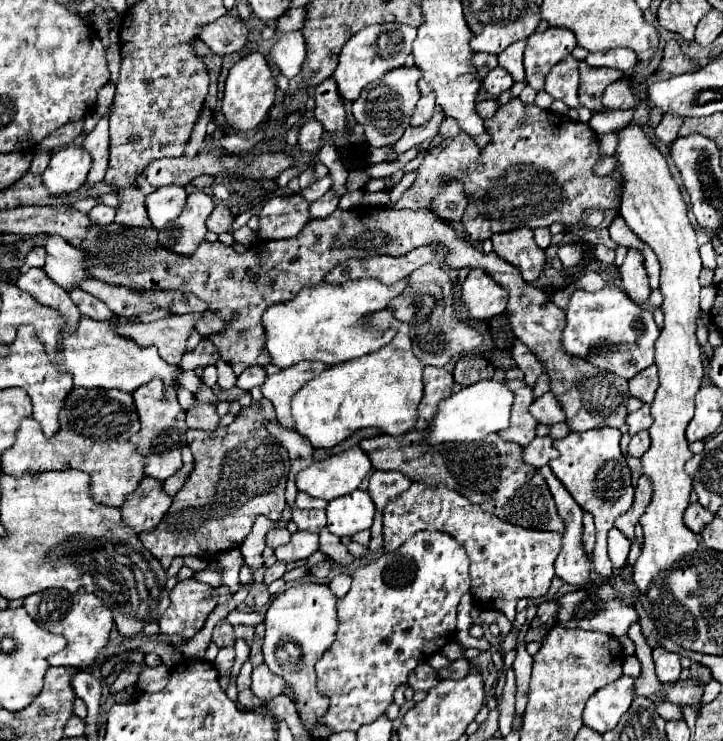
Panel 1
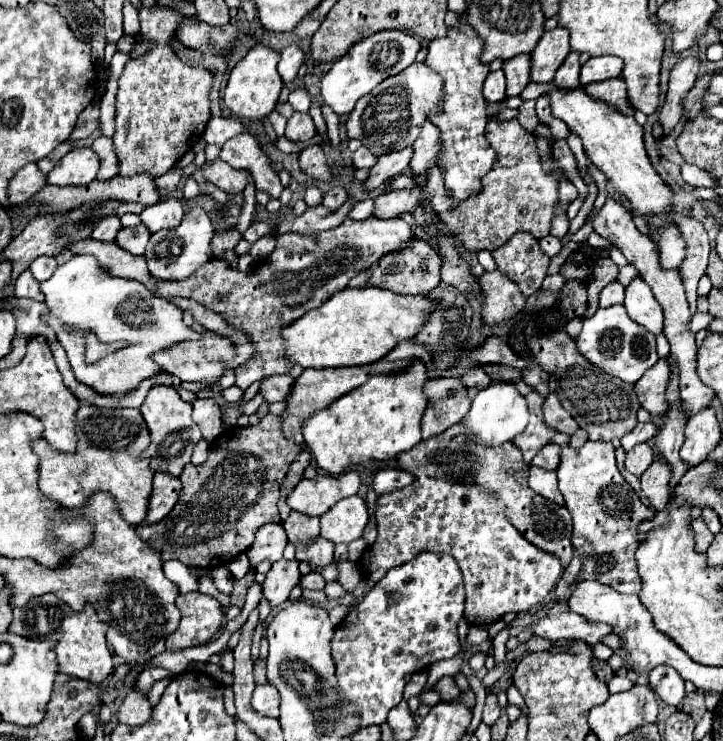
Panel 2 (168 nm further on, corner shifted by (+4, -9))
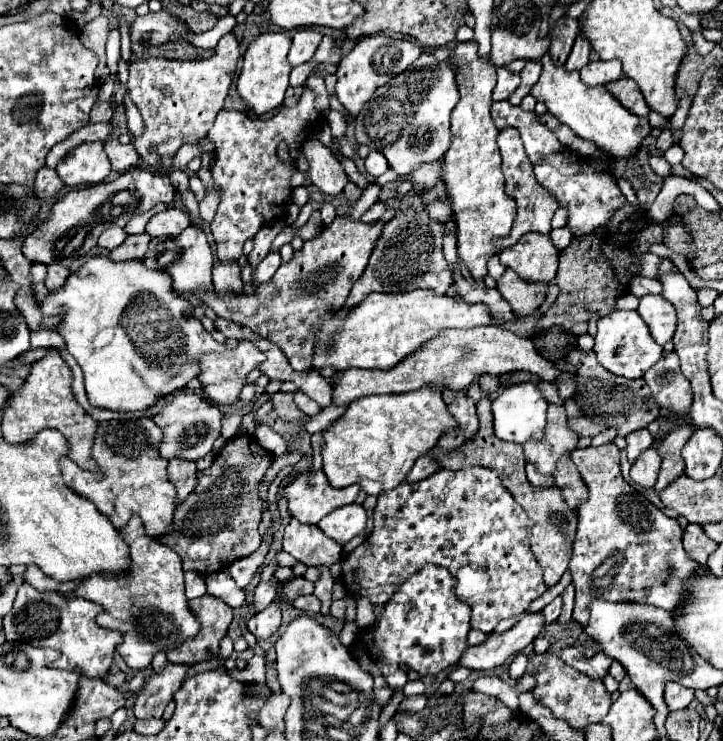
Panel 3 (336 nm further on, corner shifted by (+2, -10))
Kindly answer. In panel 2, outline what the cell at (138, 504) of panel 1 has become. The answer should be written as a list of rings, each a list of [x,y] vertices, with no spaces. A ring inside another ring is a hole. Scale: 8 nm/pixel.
[[[158,471],[154,475],[154,491],[152,491],[152,503],[148,505],[148,515],[144,523],[156,523],[162,517],[166,517],[172,507],[178,501],[178,495],[182,491],[182,483],[178,477],[166,473],[166,471]]]

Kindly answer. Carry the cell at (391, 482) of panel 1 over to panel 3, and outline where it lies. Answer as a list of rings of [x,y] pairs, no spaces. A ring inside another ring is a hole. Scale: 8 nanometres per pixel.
[[[422,456],[418,458],[418,462],[414,462],[414,468],[410,472],[410,476],[406,476],[406,482],[418,482],[424,480],[426,476],[434,474],[436,470],[440,470],[440,466],[436,462],[430,460],[430,456]]]

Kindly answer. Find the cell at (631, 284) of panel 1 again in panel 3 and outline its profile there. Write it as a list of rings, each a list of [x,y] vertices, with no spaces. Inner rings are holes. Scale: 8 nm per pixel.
[[[646,294],[640,298],[638,314],[648,324],[650,334],[658,344],[664,346],[668,340],[672,340],[676,330],[676,310],[672,302],[666,302],[662,296]]]

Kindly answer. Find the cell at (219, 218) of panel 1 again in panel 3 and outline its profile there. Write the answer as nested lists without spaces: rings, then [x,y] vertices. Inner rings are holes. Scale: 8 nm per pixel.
[[[216,262],[212,268],[214,288],[218,292],[242,292],[242,278],[238,262]]]

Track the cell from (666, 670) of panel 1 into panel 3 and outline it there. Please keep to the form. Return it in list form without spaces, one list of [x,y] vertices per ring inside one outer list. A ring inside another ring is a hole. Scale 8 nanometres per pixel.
[[[668,682],[666,690],[664,690],[664,700],[670,710],[688,708],[690,702],[694,700],[694,690],[690,690],[678,682]]]

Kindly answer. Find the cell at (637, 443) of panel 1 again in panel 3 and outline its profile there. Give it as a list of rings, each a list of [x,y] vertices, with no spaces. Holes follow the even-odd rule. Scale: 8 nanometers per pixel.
[[[650,448],[650,450],[644,450],[636,458],[636,462],[632,462],[630,478],[644,488],[652,488],[658,478],[658,470],[660,470],[660,456],[656,448]]]

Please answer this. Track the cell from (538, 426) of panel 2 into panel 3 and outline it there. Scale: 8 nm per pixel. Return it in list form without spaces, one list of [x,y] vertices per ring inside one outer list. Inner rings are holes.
[[[548,404],[548,420],[544,438],[526,442],[524,456],[526,462],[534,462],[536,470],[542,474],[552,474],[554,464],[562,454],[568,454],[576,448],[578,436],[566,426],[566,412],[558,404]]]

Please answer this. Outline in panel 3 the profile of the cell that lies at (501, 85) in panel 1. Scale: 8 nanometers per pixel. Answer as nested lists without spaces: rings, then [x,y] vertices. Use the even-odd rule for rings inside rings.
[[[498,68],[498,82],[492,92],[494,100],[508,100],[508,96],[518,88],[520,76],[514,72],[508,72],[506,68]]]

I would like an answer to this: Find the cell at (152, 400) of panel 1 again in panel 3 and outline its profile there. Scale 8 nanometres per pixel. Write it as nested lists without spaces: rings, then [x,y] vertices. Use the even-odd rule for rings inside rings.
[[[180,392],[176,394],[154,418],[152,418],[164,432],[160,442],[160,454],[166,460],[182,458],[182,460],[198,460],[212,450],[212,442],[220,436],[220,420],[222,412],[206,402],[204,396],[194,392]]]

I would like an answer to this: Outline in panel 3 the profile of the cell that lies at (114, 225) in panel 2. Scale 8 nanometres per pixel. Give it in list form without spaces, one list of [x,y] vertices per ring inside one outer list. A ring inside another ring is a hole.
[[[112,226],[110,230],[104,230],[102,234],[100,234],[100,238],[98,238],[98,246],[102,246],[102,248],[108,248],[108,250],[114,250],[116,246],[120,246],[124,240],[126,240],[126,232],[124,232],[124,228],[120,228],[120,226]]]

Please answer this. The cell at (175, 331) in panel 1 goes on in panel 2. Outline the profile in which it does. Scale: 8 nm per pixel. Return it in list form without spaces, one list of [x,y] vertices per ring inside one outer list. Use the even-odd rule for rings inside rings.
[[[202,333],[200,341],[184,341],[180,345],[174,345],[172,349],[160,351],[156,353],[156,363],[164,365],[164,369],[176,377],[180,377],[180,381],[194,381],[194,383],[202,383],[206,387],[218,385],[220,377],[226,371],[226,359],[232,359],[236,355],[234,351],[234,343],[230,339],[224,339],[220,335],[214,333]]]

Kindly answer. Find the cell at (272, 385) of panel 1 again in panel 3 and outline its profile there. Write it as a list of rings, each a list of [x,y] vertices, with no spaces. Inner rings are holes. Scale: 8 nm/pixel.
[[[478,326],[468,330],[442,330],[438,338],[430,338],[430,342],[424,342],[420,350],[416,350],[410,358],[398,362],[394,370],[348,368],[338,378],[328,378],[328,384],[332,386],[332,404],[346,406],[362,396],[410,392],[422,386],[434,386],[438,390],[464,390],[472,384],[474,378],[482,374],[500,376],[514,370],[532,372],[546,382],[554,382],[560,374],[554,364],[536,352],[534,344],[528,338],[520,338],[502,326]]]

